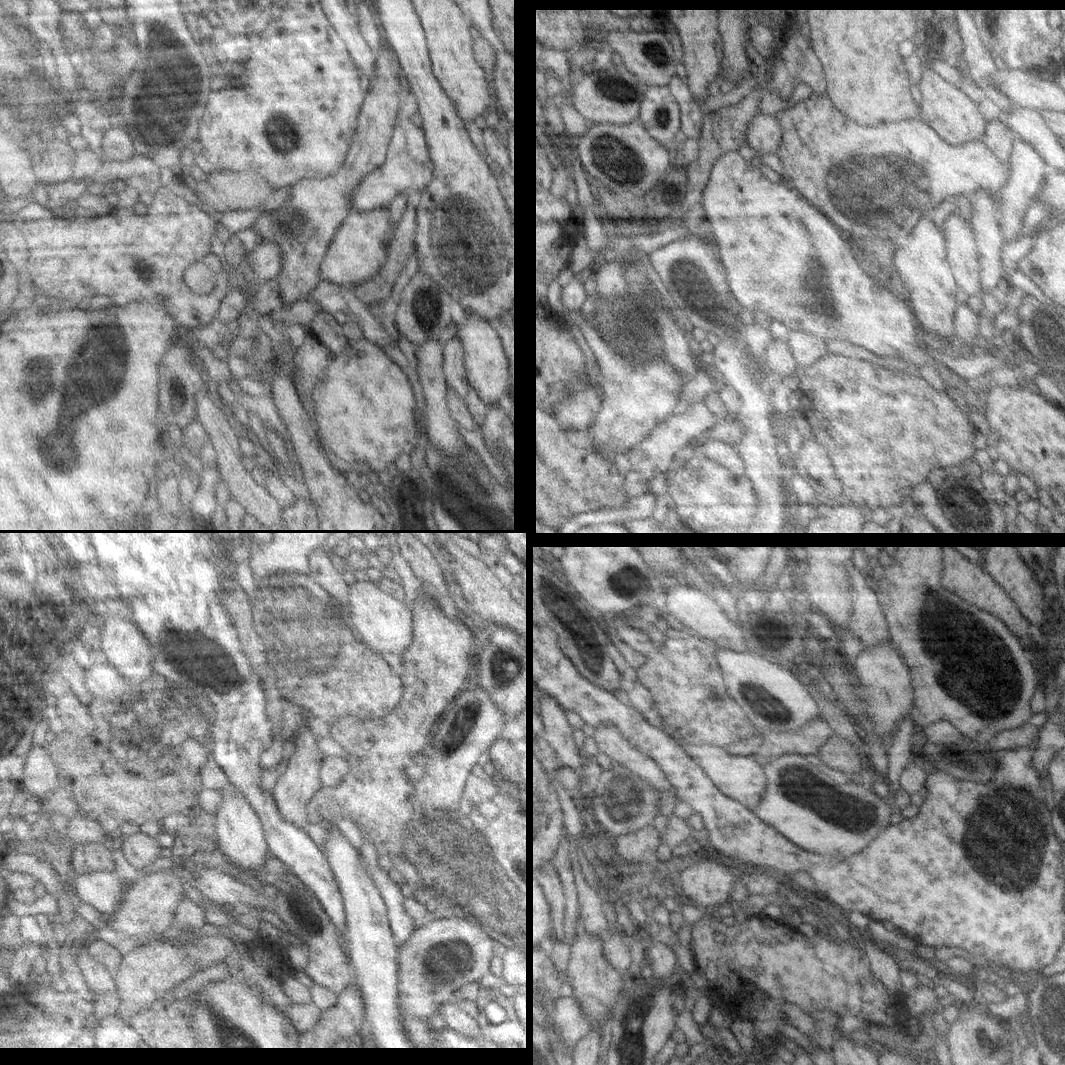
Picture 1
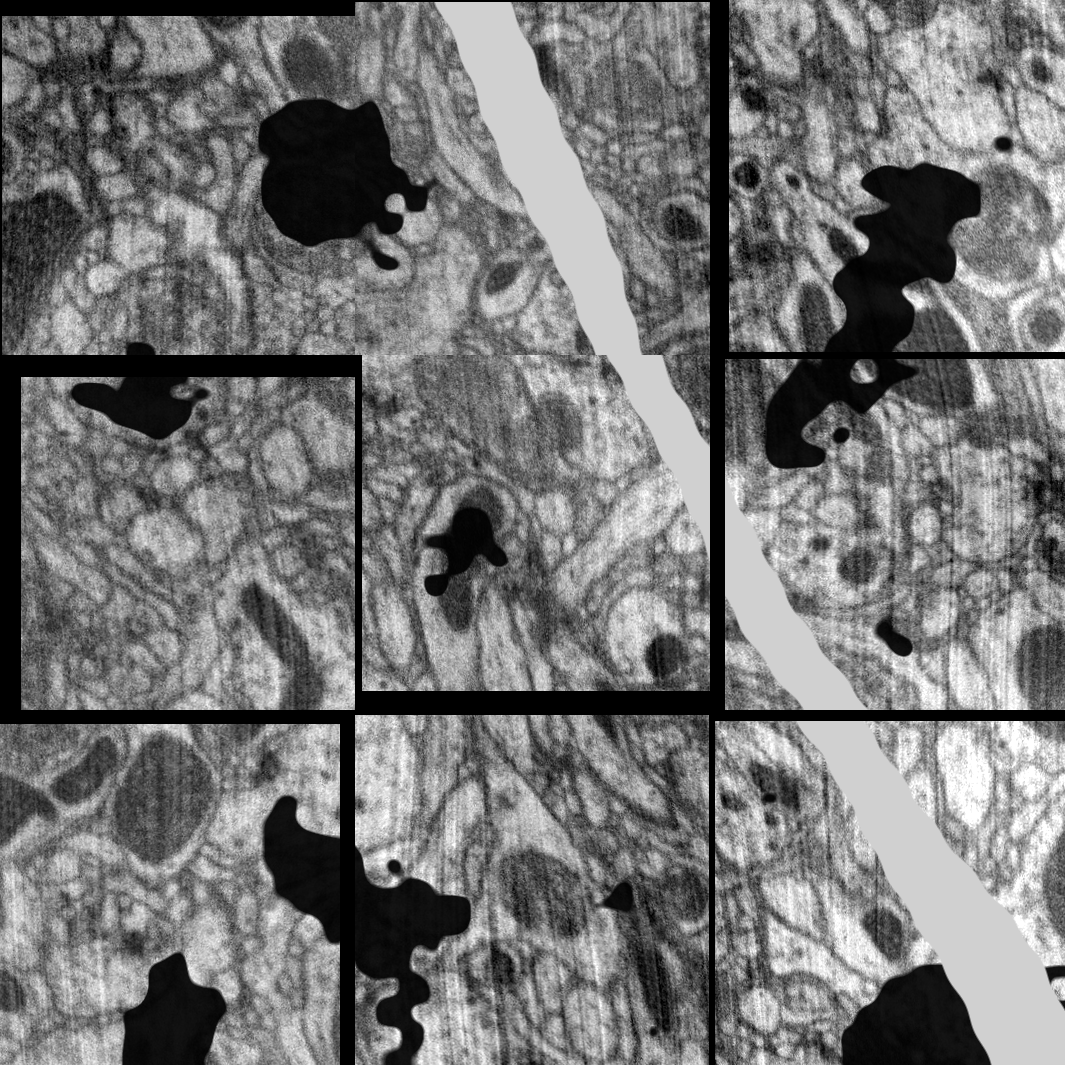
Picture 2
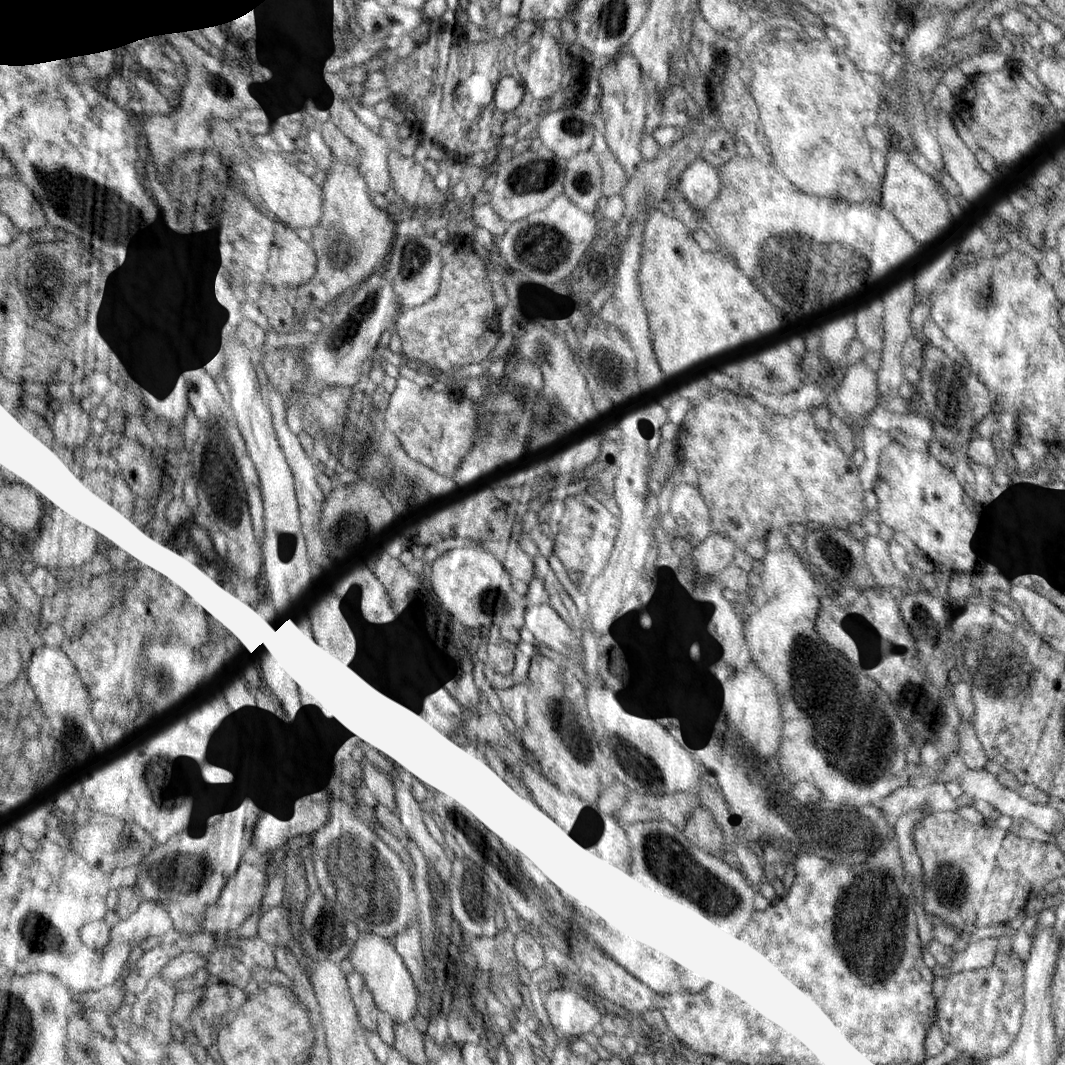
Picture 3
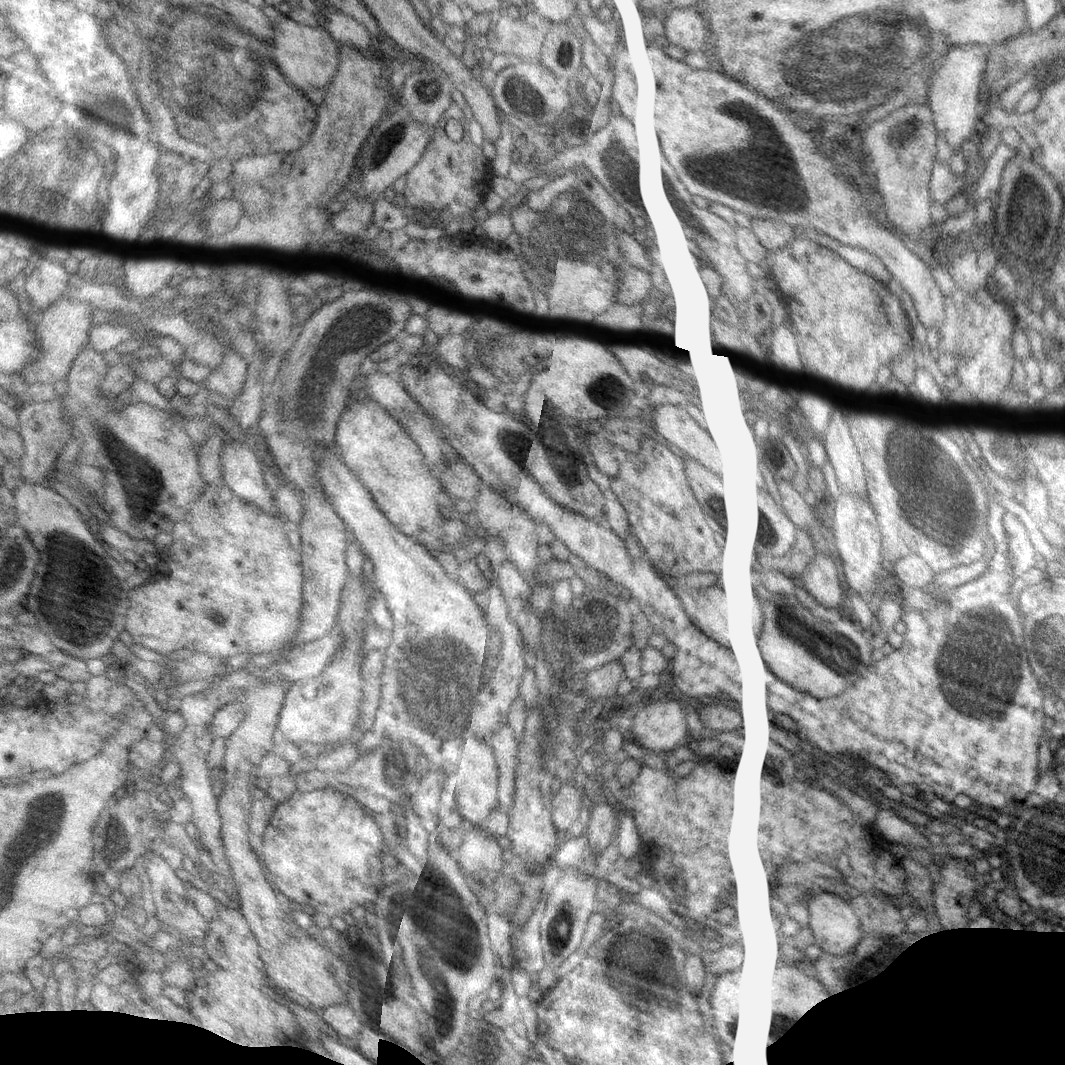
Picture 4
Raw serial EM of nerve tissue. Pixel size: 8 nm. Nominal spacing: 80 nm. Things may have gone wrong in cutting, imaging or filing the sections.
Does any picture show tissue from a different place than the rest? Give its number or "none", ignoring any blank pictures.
none

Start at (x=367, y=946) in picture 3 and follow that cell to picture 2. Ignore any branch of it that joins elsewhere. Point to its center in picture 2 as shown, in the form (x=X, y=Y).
(x=594, y=1020)

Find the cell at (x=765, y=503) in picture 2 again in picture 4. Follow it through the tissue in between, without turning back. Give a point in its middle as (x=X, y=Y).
(x=637, y=284)

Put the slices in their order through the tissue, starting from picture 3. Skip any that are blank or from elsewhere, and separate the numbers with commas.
3, 1, 4, 2

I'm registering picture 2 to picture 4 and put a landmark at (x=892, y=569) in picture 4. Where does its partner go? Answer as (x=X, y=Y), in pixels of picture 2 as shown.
(x=1001, y=780)

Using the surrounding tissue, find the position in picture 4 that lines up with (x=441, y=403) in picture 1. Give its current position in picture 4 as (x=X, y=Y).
(x=403, y=849)

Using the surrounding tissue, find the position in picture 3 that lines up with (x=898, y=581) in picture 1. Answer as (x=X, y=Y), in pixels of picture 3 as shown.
(x=767, y=620)

